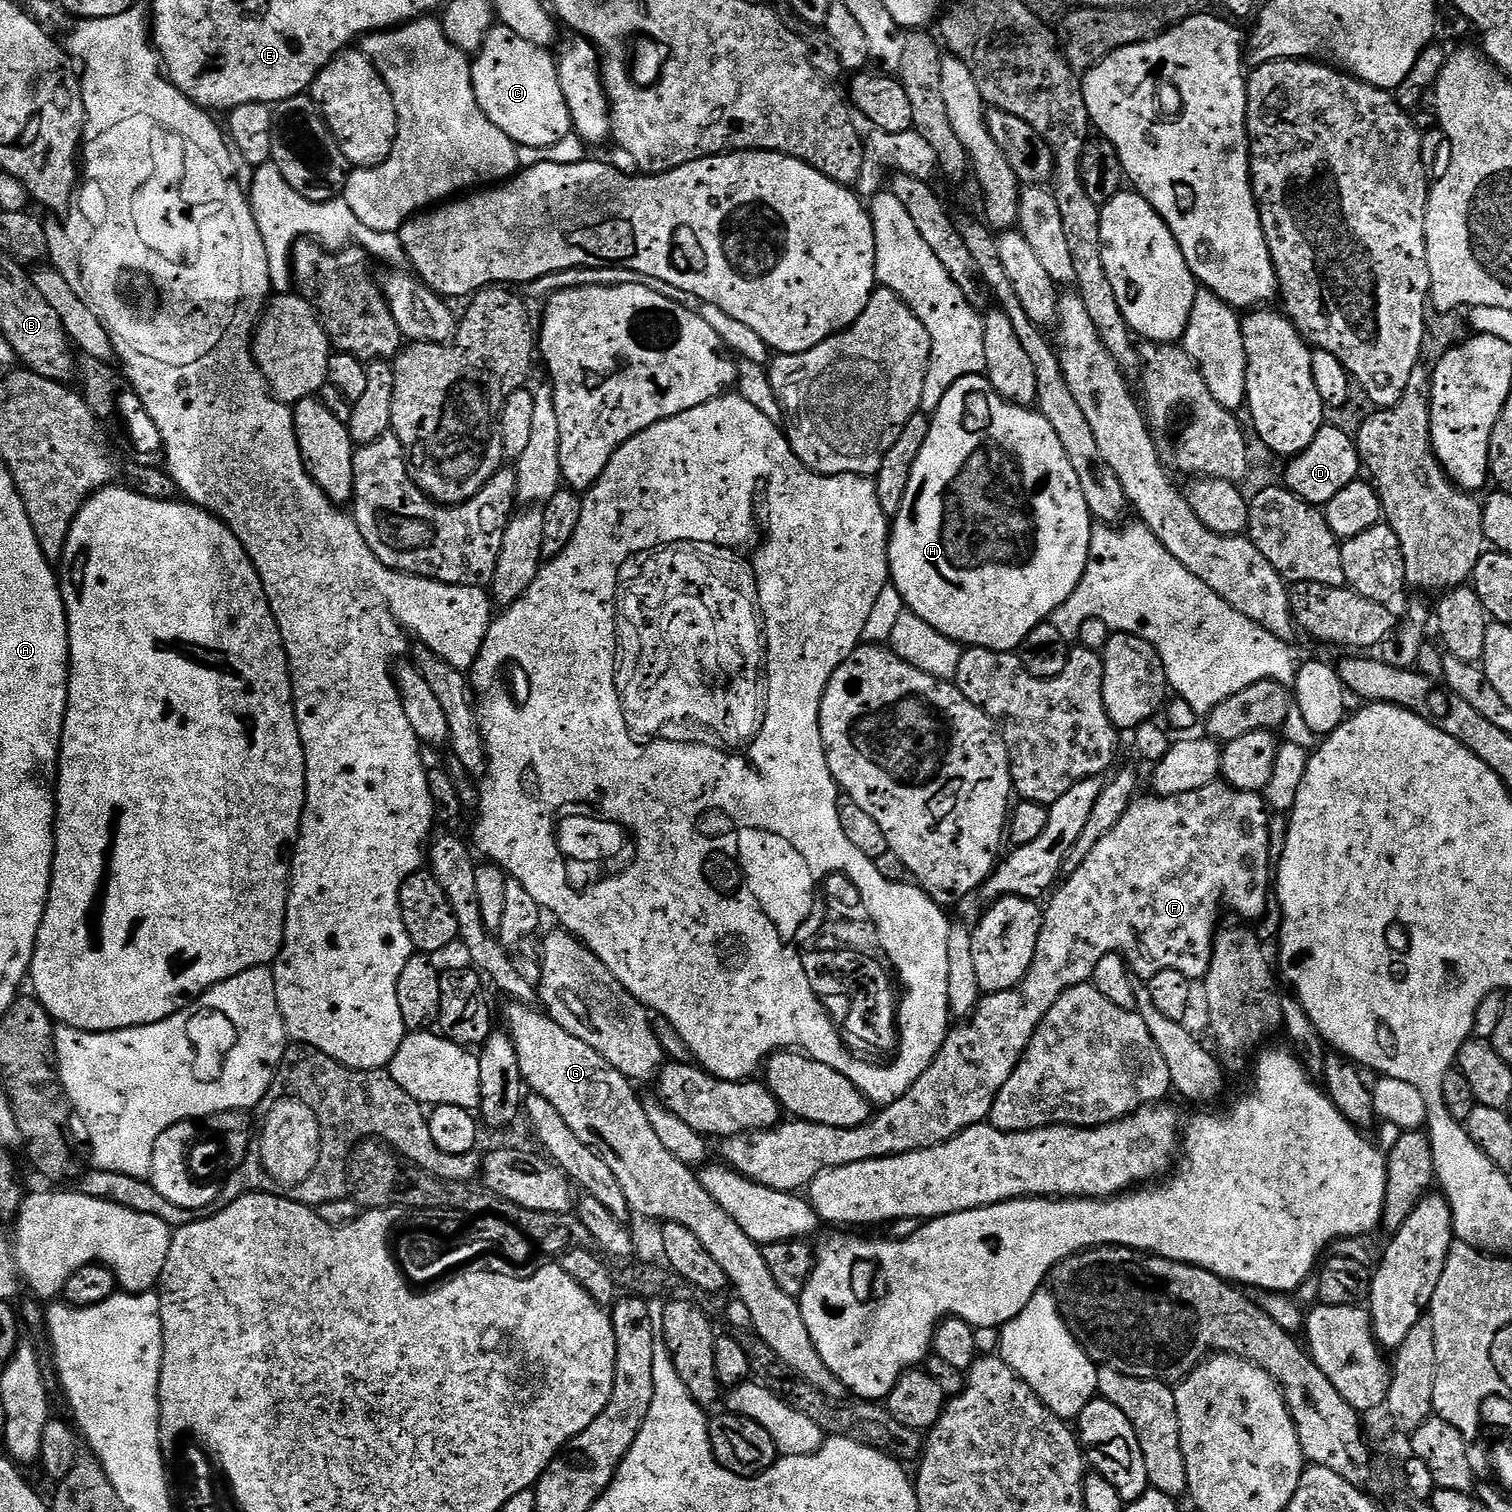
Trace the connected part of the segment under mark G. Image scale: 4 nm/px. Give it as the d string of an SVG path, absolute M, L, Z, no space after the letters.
M508 1002L504 1008L504 1020L508 1023L506 1031L514 1042L514 1050L518 1050L518 1070L525 1085L535 1095L546 1098L546 1102L550 1102L550 1106L554 1106L554 1110L562 1114L566 1126L570 1126L570 1130L578 1134L578 1139L586 1142L586 1146L590 1146L590 1150L598 1153L602 1162L606 1162L606 1166L614 1170L614 1178L618 1178L622 1194L626 1194L626 1202L635 1215L637 1212L648 1220L686 1226L686 1230L690 1230L694 1238L698 1238L698 1242L706 1246L710 1258L714 1258L714 1262L722 1266L729 1285L733 1289L736 1287L735 1299L746 1302L746 1307L750 1309L751 1331L759 1336L762 1342L766 1342L770 1350L774 1350L779 1363L791 1370L797 1378L810 1382L810 1386L822 1390L822 1394L826 1394L831 1400L845 1399L845 1384L829 1370L826 1362L822 1362L810 1338L810 1330L806 1330L799 1299L786 1294L786 1290L778 1286L772 1268L766 1266L763 1247L750 1239L746 1230L742 1230L742 1226L738 1226L738 1222L730 1218L730 1214L726 1214L722 1206L718 1206L716 1199L702 1186L699 1175L689 1165L678 1162L678 1158L674 1158L674 1154L670 1154L670 1150L662 1146L658 1134L654 1134L654 1126L650 1126L650 1118L646 1118L644 1100L636 1097L636 1092L632 1089L635 1088L633 1081L626 1079L618 1070L614 1070L614 1066L610 1066L610 1062L606 1062L606 1058L602 1058L598 1050L586 1046L582 1038L574 1038L574 1034L562 1030L558 1022L551 1020L543 1011L535 1012L536 1010L531 1004L519 1002Z

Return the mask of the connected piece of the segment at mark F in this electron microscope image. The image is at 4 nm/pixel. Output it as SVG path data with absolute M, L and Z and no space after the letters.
M1223 782L1211 784L1202 790L1190 790L1190 794L1178 794L1177 796L1147 795L1141 795L1133 800L1131 806L1126 810L1126 814L1122 814L1122 818L1118 818L1118 826L1114 826L1114 830L1110 830L1110 834L1106 834L1106 838L1102 838L1102 842L1098 842L1098 846L1094 846L1094 850L1090 850L1090 854L1086 854L1086 862L1082 862L1082 866L1078 866L1078 870L1074 870L1074 874L1067 876L1063 883L1051 893L1050 899L1047 901L1049 904L1046 904L1046 911L1044 913L1044 925L1038 934L1038 950L1034 950L1034 962L1030 966L1026 978L1022 978L1022 982L1018 982L1018 986L1014 986L1010 990L1002 990L1001 992L985 995L981 999L980 1005L977 1006L976 1011L972 1013L970 1023L957 1023L949 1031L947 1038L942 1042L942 1046L934 1058L934 1062L930 1062L930 1066L922 1074L922 1078L918 1078L918 1082L914 1082L914 1086L910 1086L910 1090L906 1090L906 1094L902 1094L902 1098L898 1098L893 1104L883 1105L873 1115L872 1119L867 1120L862 1126L854 1126L853 1128L822 1126L814 1122L792 1118L787 1121L789 1124L781 1122L774 1128L756 1128L753 1132L743 1132L737 1136L726 1136L719 1141L721 1156L719 1159L725 1165L735 1168L747 1180L754 1181L755 1184L761 1184L779 1192L796 1194L801 1190L807 1189L812 1180L818 1178L825 1168L851 1166L854 1163L866 1162L870 1159L882 1159L884 1156L902 1155L904 1152L914 1152L922 1148L936 1147L950 1139L954 1139L956 1135L962 1134L968 1127L985 1123L991 1117L996 1096L1002 1090L1002 1086L1006 1086L1006 1078L1010 1078L1010 1074L1018 1066L1018 1062L1022 1058L1030 1038L1034 1038L1042 1018L1046 1018L1046 1014L1050 1014L1050 1006L1054 1006L1054 1002L1058 1002L1058 998L1062 998L1062 994L1066 990L1070 990L1079 984L1089 983L1094 974L1094 966L1098 966L1098 961L1106 958L1106 954L1119 952L1127 960L1129 969L1145 982L1162 970L1178 970L1178 974L1186 974L1186 978L1190 978L1194 982L1203 981L1204 975L1207 974L1208 967L1210 966L1212 941L1215 940L1218 925L1221 923L1221 921L1219 922L1219 904L1224 900L1225 906L1233 908L1244 919L1241 920L1244 922L1252 922L1248 920L1258 919L1267 910L1268 900L1270 904L1270 873L1268 871L1267 856L1270 812L1261 793L1240 792L1237 788L1232 788L1229 784Z

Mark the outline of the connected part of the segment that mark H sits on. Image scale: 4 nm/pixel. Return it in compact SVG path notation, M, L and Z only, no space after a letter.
M987 375L958 378L958 382L946 390L942 402L931 413L930 419L930 434L926 434L926 442L922 445L922 454L918 454L918 462L914 462L914 470L910 470L910 486L906 486L906 498L902 498L902 506L890 524L890 582L898 594L902 594L905 609L918 614L924 622L930 622L930 626L934 626L934 630L940 634L946 634L946 638L956 640L968 648L1015 653L1026 634L1030 634L1034 626L1045 623L1074 594L1079 580L1083 578L1090 554L1090 534L1094 527L1092 512L1082 496L1081 483L1070 464L1070 458L1066 458L1066 449L1058 434L1054 434L1054 426L1046 422L1039 410L1023 408L1004 400L994 390Z

